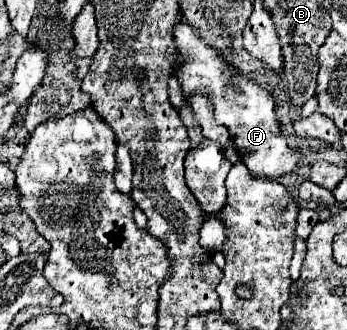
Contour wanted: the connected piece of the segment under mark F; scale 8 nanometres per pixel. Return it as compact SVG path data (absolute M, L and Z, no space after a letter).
M178 24L174 28L174 40L178 52L184 56L184 64L178 68L176 76L178 82L182 84L186 98L192 92L210 96L210 100L214 102L214 116L220 124L228 128L232 142L236 144L246 168L254 176L278 178L300 166L302 154L288 148L286 140L280 134L272 96L266 90L262 90L254 80L236 74L236 70L228 66L228 62L218 54L218 50L206 46L202 38L188 24Z

